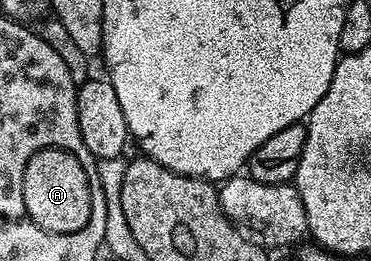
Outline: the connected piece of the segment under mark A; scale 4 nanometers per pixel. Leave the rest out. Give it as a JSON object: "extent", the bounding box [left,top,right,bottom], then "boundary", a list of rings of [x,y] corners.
{"extent":[22,148,93,234],"boundary":[[[51,148],[32,155],[22,177],[22,195],[28,217],[49,234],[80,232],[93,211],[92,179],[88,171],[83,152]]]}

